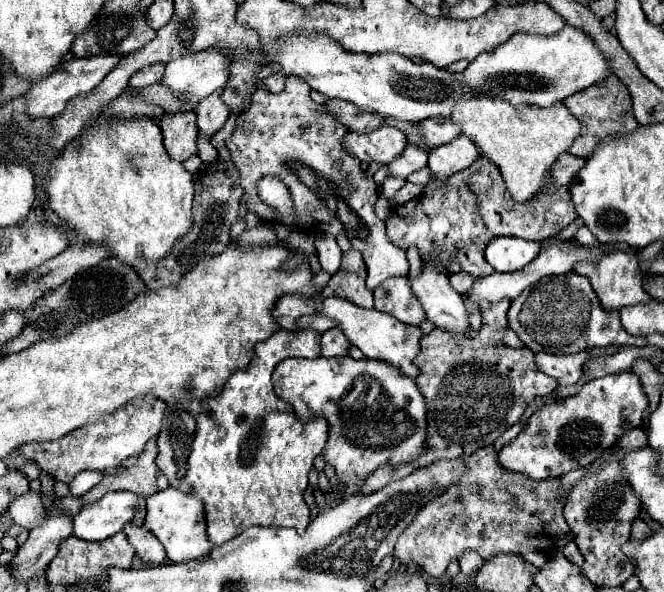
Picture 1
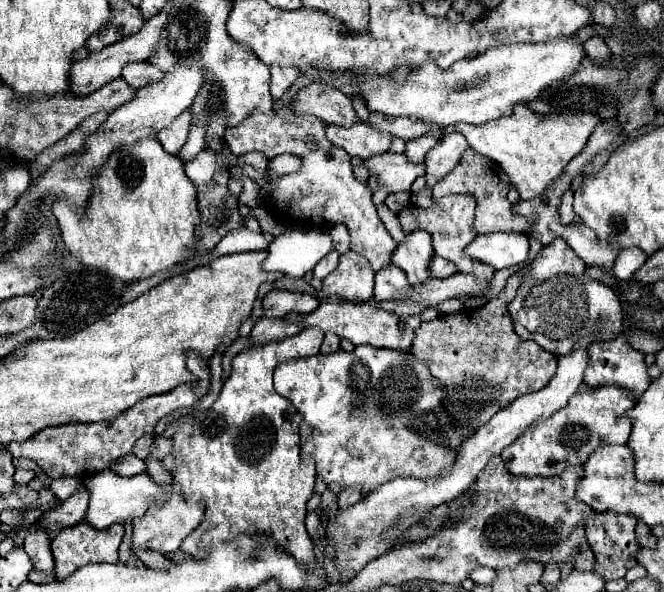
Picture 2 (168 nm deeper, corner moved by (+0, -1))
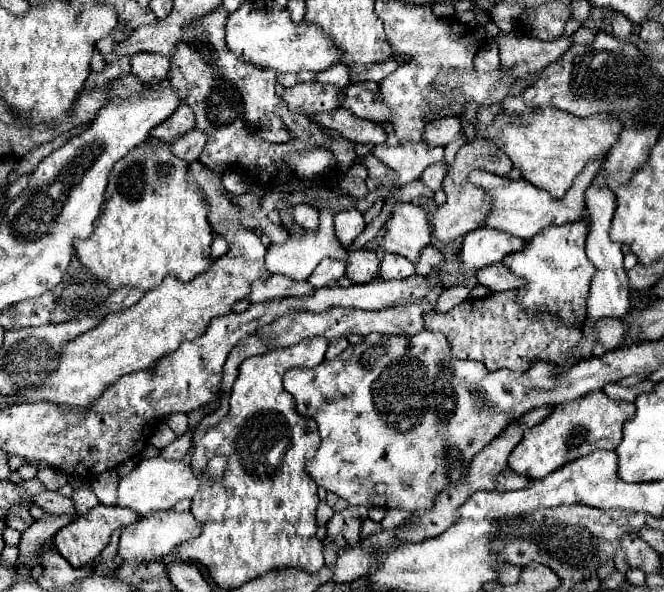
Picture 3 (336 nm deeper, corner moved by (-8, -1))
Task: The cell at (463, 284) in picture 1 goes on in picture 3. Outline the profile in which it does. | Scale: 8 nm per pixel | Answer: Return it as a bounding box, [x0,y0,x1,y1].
[416,245,444,275]

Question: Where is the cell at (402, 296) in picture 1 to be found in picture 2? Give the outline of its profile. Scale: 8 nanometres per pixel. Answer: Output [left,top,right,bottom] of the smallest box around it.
[374,263,410,301]

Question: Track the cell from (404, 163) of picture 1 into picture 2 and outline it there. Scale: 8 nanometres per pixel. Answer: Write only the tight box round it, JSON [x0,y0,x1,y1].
[406,133,440,163]

